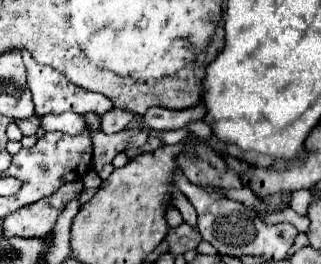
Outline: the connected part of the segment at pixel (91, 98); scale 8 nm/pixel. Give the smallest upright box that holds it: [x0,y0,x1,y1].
[22,51,114,117]

